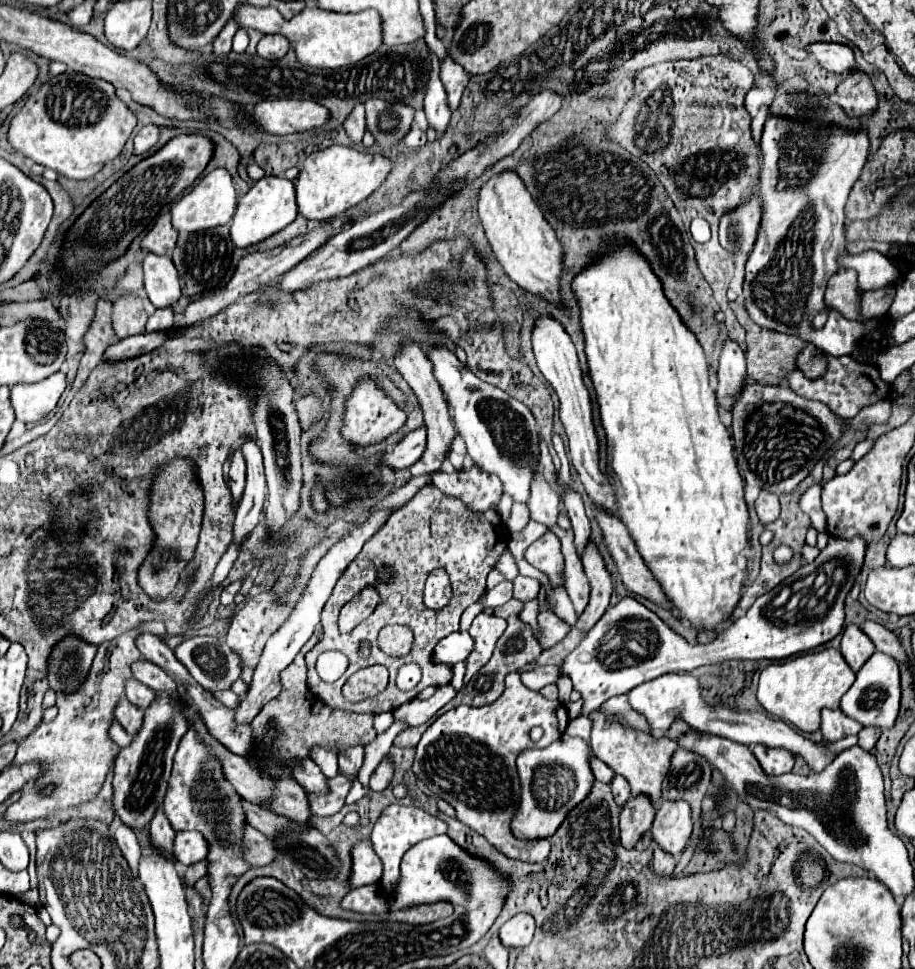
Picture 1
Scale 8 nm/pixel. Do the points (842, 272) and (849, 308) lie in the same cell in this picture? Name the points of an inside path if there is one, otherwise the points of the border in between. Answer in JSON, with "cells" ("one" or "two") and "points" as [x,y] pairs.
{"cells":"one","points":[[847,290]]}

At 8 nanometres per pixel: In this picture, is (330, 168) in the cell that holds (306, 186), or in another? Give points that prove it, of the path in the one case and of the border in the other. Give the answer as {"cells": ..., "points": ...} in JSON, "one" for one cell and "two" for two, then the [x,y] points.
{"cells":"one","points":[[320,182]]}

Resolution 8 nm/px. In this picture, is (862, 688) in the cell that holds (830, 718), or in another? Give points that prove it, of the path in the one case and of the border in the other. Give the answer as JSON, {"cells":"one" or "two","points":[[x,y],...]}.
{"cells":"two","points":[[840,708],[845,715],[855,719],[864,727]]}

